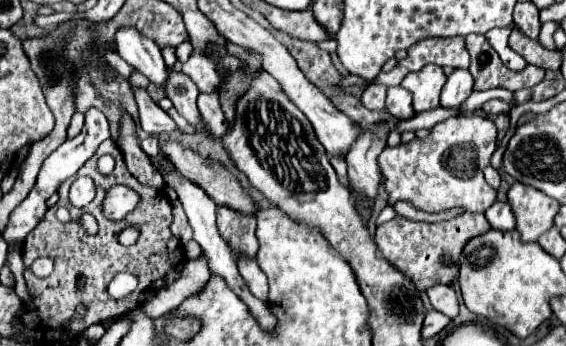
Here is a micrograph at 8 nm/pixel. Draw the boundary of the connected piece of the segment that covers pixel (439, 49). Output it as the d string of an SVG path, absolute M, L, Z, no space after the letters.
M465 37L424 39L416 45L412 45L408 49L408 57L398 61L398 65L392 71L388 71L388 73L382 71L370 83L376 83L376 85L382 83L382 85L388 85L388 87L390 85L400 85L406 73L418 71L420 67L424 67L428 63L436 63L436 65L446 67L446 69L456 69L456 67L468 69L470 56L465 47Z

